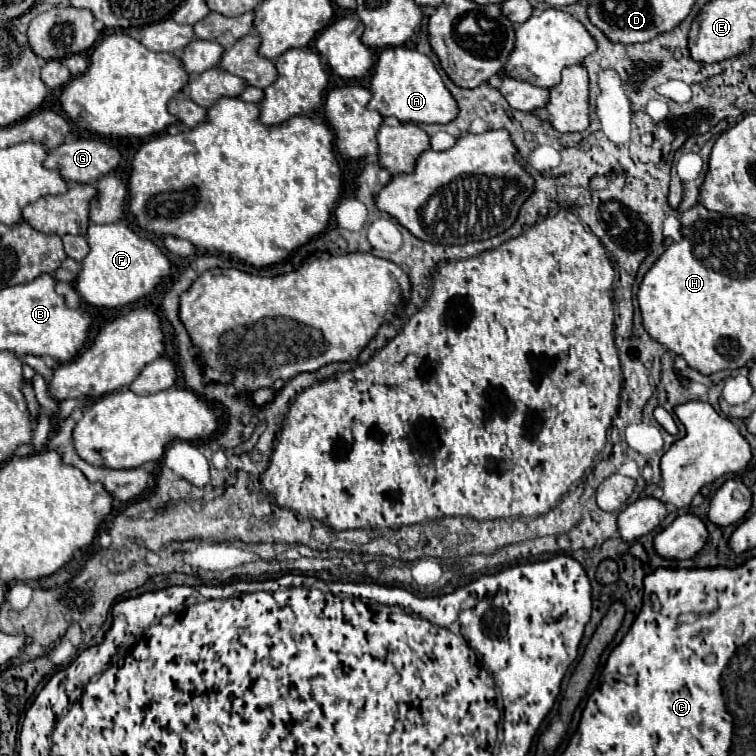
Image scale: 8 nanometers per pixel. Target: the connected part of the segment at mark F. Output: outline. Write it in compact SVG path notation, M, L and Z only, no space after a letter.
M114 222L114 224L90 224L86 240L90 244L90 252L88 256L82 260L82 270L78 274L76 280L76 290L78 294L92 306L102 306L102 308L118 308L124 304L130 304L138 298L148 296L150 292L154 292L154 288L170 274L170 260L166 254L162 254L162 250L158 248L158 244L154 244L152 240L144 240L140 238L132 228L128 228L122 222Z

